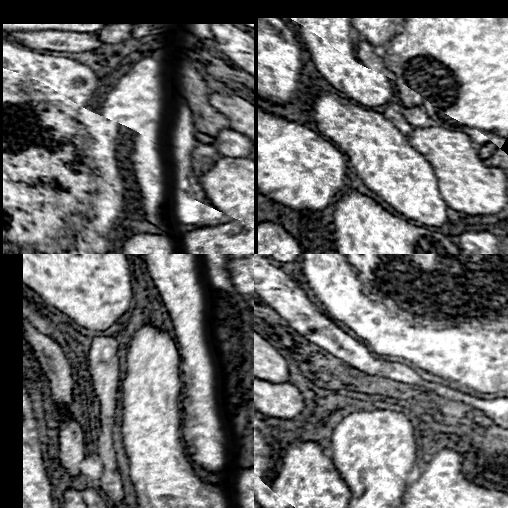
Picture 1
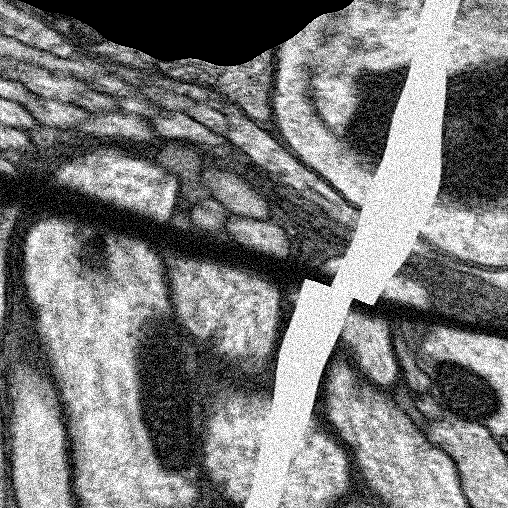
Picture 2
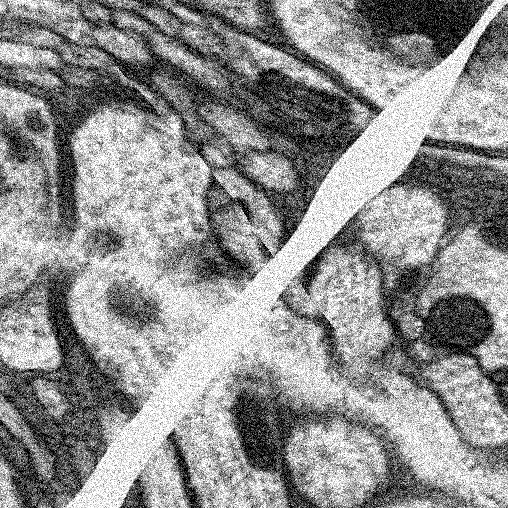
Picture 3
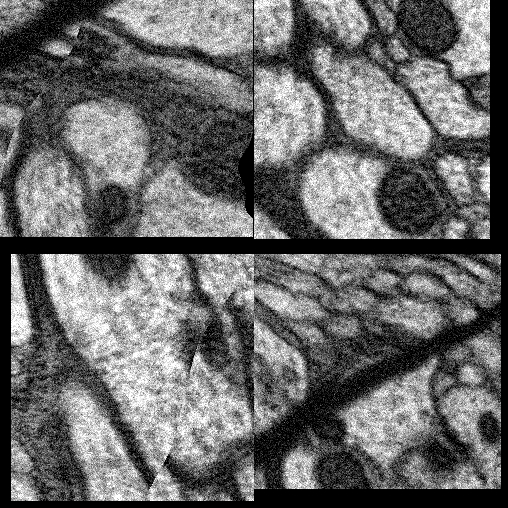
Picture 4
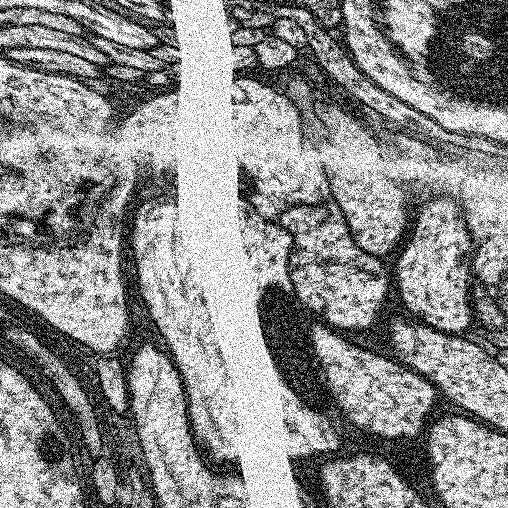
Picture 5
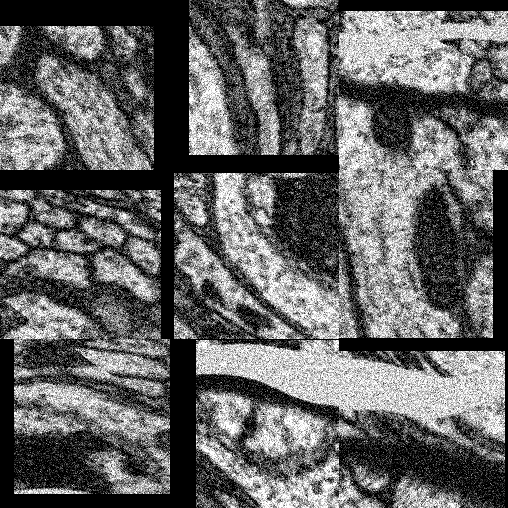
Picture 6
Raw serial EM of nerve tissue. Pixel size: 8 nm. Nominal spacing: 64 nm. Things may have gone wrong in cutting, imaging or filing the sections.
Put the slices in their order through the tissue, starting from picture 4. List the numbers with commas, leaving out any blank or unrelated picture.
4, 3, 6, 2, 1, 5

